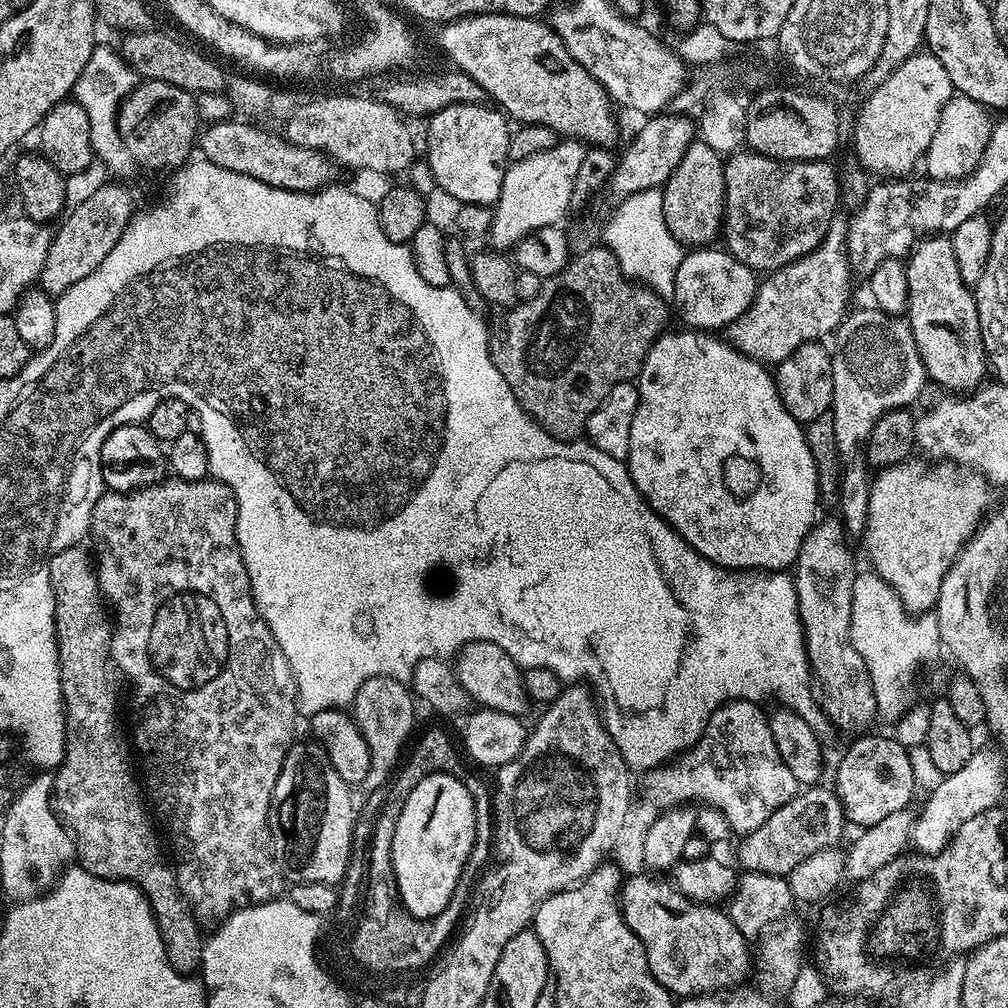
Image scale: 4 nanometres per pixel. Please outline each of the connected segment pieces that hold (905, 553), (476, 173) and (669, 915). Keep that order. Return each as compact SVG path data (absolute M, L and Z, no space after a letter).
M916 459L903 460L875 473L871 481L868 527L864 530L862 543L872 563L869 564L871 571L877 572L895 590L904 609L913 614L928 614L936 607L945 574L989 515L994 488L975 470L964 471L950 462L936 462L933 468L927 468L923 459Z
M452 104L427 121L426 159L436 179L436 187L454 195L464 206L495 205L500 198L504 171L510 163L509 121L503 111L488 107L484 104Z
M644 874L648 876L632 876L623 881L620 889L620 911L624 914L624 921L626 926L630 926L630 930L634 930L634 934L642 942L642 946L646 950L646 962L650 966L650 970L654 974L654 978L660 983L666 991L671 992L673 997L687 998L690 996L707 996L709 994L720 994L725 990L735 989L748 976L748 971L752 968L752 960L754 964L754 956L748 953L750 947L749 941L746 940L735 926L734 922L728 916L727 911L721 910L719 907L710 904L695 904L690 898L686 898L676 888L675 883L669 882L668 884L656 874Z

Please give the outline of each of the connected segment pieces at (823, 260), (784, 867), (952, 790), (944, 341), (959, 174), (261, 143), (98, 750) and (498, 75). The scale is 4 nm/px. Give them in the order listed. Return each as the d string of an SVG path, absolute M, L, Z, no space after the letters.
M848 220L830 222L824 241L809 256L790 262L761 279L750 307L726 329L726 339L739 352L765 366L781 364L798 346L823 341L844 323L849 311L848 283L854 279L848 263Z
M808 786L797 791L786 806L774 810L758 830L747 833L740 844L739 867L744 872L761 872L787 878L796 866L823 848L835 848L844 836L846 817L840 799L831 787Z
M976 750L962 770L945 775L940 781L941 784L929 794L924 809L920 816L918 812L912 826L910 844L920 854L942 851L962 826L962 822L1001 803L1000 795L1004 792L1004 760L996 752Z
M932 234L921 239L907 257L906 265L908 271L906 319L912 327L929 379L934 384L935 382L940 384L944 390L957 390L966 394L979 388L985 383L984 371L987 373L990 365L988 357L984 355L984 343L978 326L976 297L958 270L958 258L954 258L951 239L944 234Z
M953 95L944 104L937 130L923 155L922 168L928 171L925 173L934 180L963 180L970 175L986 150L986 142L990 142L994 120L988 116L991 116L989 109L983 104L968 96Z
M234 119L209 123L199 133L198 152L203 159L226 170L234 170L234 174L246 174L258 182L266 182L266 186L291 192L319 192L333 183L332 175L338 168L323 152L294 146L281 135L274 136L262 128L255 128L252 124L243 124L242 121Z
M67 548L54 554L48 561L50 586L54 590L56 603L56 657L60 663L60 698L64 702L64 761L54 772L54 808L75 841L79 867L103 880L124 880L127 884L133 884L150 902L170 966L181 974L196 974L202 968L206 940L203 935L200 937L201 925L191 904L180 893L175 867L166 856L164 861L164 856L160 853L160 844L152 829L154 820L146 807L146 796L134 767L134 756L125 729L124 732L120 729L120 720L116 717L117 677L112 663L114 624L100 590L93 557L89 549L85 548Z
M489 12L486 16L462 16L443 25L440 32L440 48L448 55L448 60L457 72L470 74L474 82L482 86L485 95L497 100L495 103L513 121L520 124L550 126L557 137L579 140L588 146L612 146L620 136L616 116L612 113L613 101L603 84L578 66L566 50L562 38L552 28L551 23L530 16L502 16Z

